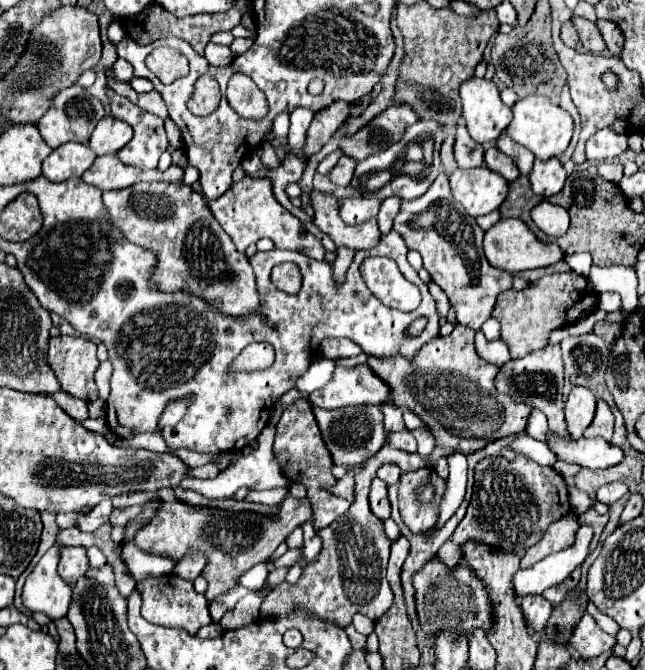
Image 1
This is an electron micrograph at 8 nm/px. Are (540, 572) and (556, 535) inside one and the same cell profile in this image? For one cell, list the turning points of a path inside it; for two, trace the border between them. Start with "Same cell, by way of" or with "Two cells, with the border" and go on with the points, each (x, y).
Two cells, with the border (520, 568), (532, 567), (541, 559), (570, 547), (575, 540), (576, 532), (581, 527)

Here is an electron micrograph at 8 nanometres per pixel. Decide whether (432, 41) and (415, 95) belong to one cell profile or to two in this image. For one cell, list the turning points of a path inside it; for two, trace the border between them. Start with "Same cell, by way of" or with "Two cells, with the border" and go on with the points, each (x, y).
Same cell, by way of (430, 69)

